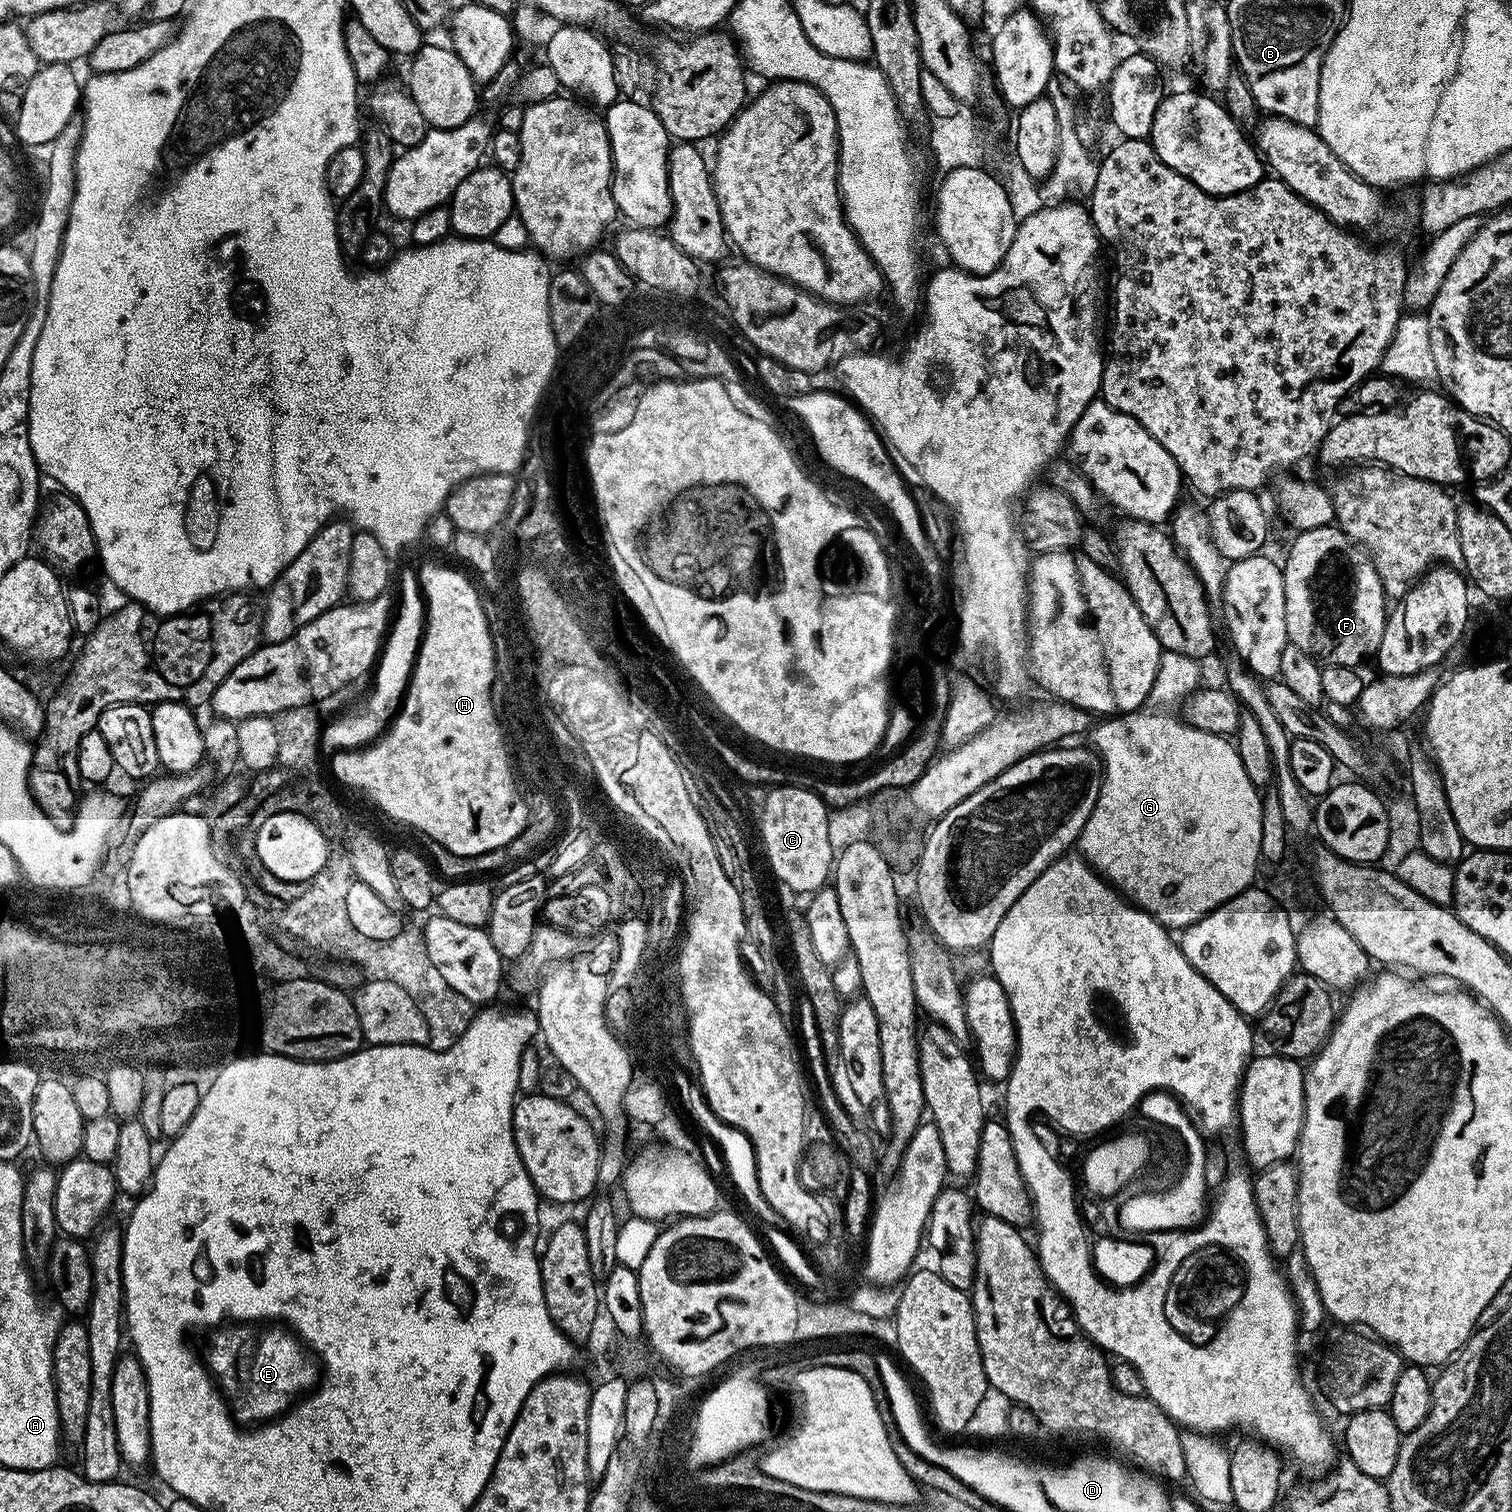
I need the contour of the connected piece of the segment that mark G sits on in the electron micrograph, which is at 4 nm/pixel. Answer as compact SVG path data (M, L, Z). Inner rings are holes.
M1145 706L1135 712L1125 712L1115 718L1106 718L1102 724L1097 723L1091 729L1091 747L1100 758L1102 779L1100 793L1096 799L1094 810L1080 831L1078 841L1079 855L1092 867L1098 875L1107 880L1121 896L1127 898L1146 914L1153 916L1165 930L1183 930L1198 922L1207 912L1213 912L1227 900L1242 895L1246 889L1253 887L1256 867L1262 864L1260 847L1262 846L1262 810L1261 793L1246 778L1246 769L1242 766L1242 758L1238 758L1235 743L1227 736L1206 734L1202 730L1190 727L1179 715L1171 716L1160 708Z

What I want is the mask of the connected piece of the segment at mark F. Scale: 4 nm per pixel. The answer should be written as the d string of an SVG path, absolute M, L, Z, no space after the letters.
M1335 526L1306 530L1305 532L1299 533L1295 538L1297 540L1288 548L1288 557L1282 560L1284 589L1286 590L1286 630L1288 631L1288 639L1294 646L1298 646L1298 650L1306 650L1306 654L1310 654L1321 665L1333 664L1334 666L1350 666L1351 668L1356 668L1360 666L1360 663L1367 656L1369 659L1378 650L1378 646L1382 642L1382 634L1384 633L1384 627L1388 621L1388 613L1390 611L1389 601L1384 595L1384 587L1374 570L1372 560L1341 528Z

